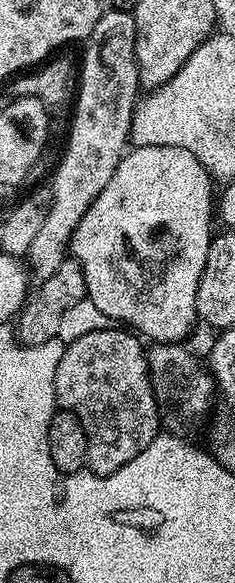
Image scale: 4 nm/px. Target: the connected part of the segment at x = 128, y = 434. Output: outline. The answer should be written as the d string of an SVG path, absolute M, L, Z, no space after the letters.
M108 328L112 329L92 329L72 342L69 340L64 346L58 371L54 371L56 404L73 413L78 423L82 423L82 431L86 431L87 468L101 475L118 471L118 467L130 463L130 459L141 453L162 429L160 417L156 414L158 406L152 390L152 374L148 372L145 342L127 328Z

